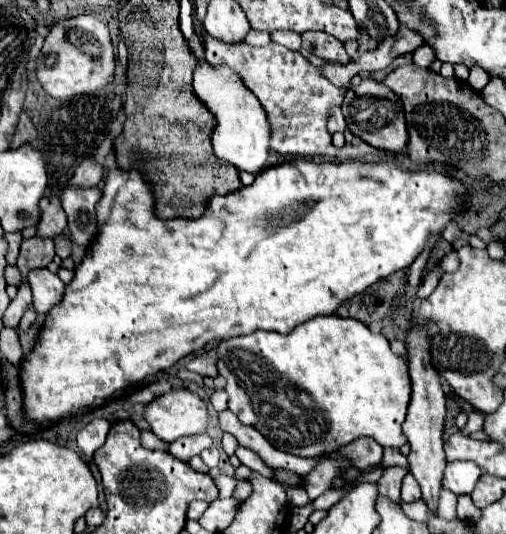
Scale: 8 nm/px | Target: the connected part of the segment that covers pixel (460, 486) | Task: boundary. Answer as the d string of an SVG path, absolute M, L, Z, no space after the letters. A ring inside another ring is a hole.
M450 461L444 469L442 485L456 495L470 493L480 479L482 471L472 461Z

